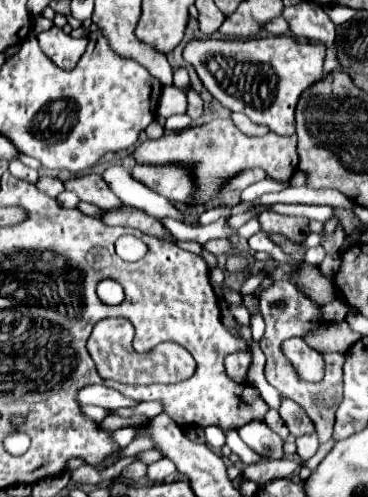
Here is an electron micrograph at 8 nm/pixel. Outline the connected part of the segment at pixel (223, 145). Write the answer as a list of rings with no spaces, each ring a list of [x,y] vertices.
[[[213,119],[199,127],[189,127],[183,131],[165,131],[157,141],[143,141],[133,151],[131,157],[139,165],[179,165],[187,169],[195,179],[195,193],[191,203],[187,205],[207,205],[211,203],[223,189],[223,185],[239,175],[241,171],[259,167],[265,169],[267,177],[275,181],[287,183],[297,171],[297,137],[275,137],[275,133],[267,133],[265,137],[245,137],[231,119]]]

